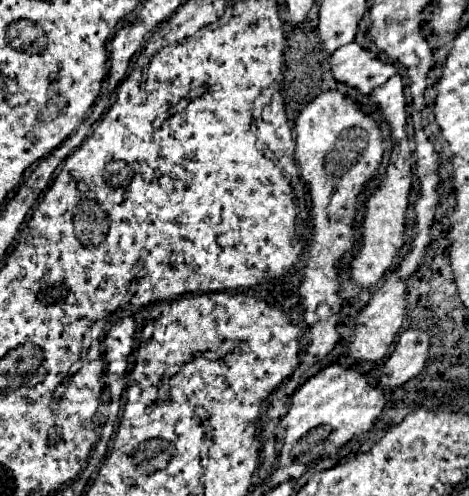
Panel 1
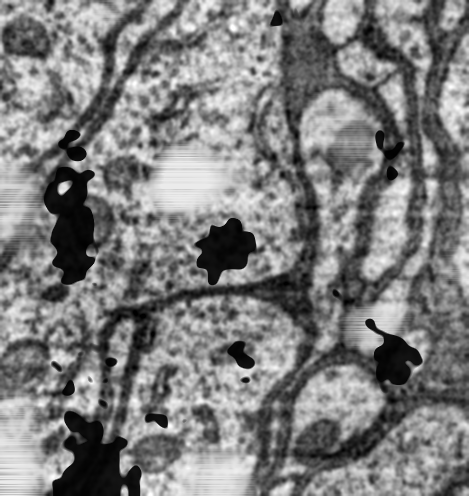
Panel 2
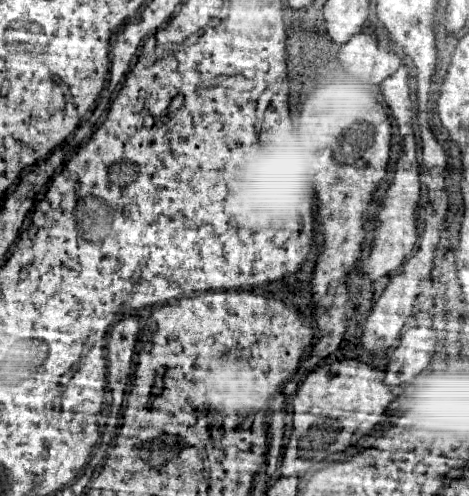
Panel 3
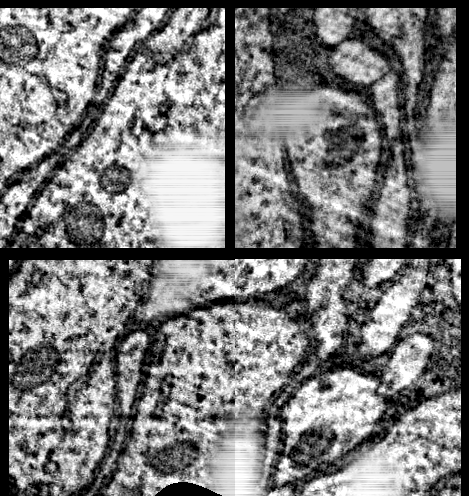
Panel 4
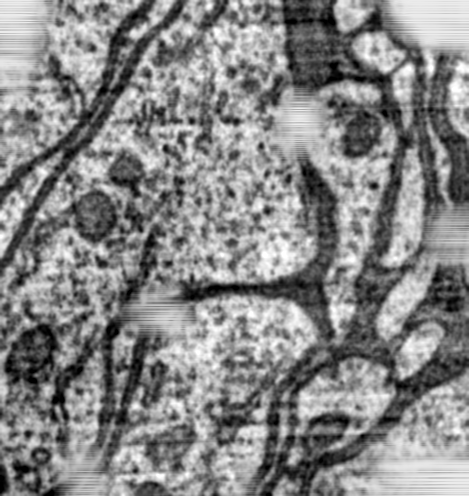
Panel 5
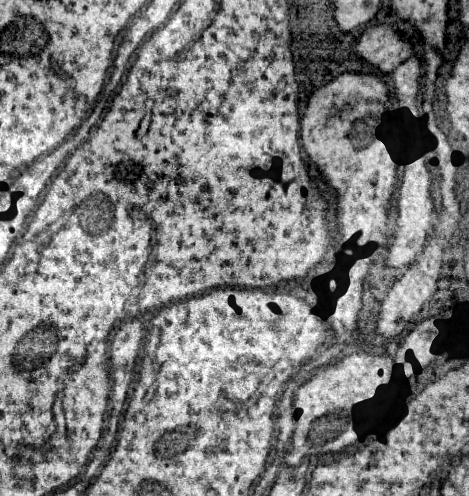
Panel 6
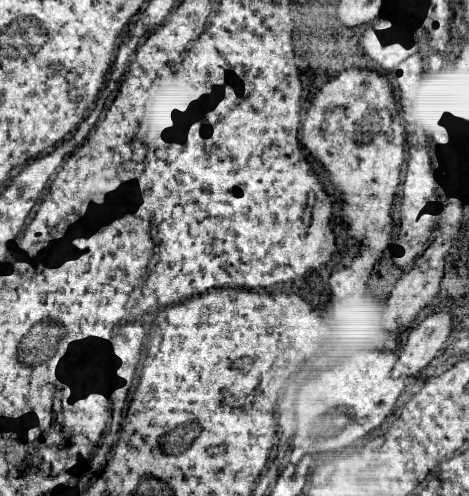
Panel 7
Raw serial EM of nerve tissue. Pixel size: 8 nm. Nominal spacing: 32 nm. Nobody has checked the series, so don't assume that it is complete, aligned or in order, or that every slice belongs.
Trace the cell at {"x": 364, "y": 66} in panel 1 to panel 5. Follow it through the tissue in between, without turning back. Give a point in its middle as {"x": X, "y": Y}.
{"x": 375, "y": 49}

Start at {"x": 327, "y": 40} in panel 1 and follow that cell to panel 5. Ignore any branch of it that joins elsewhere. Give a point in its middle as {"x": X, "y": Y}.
{"x": 356, "y": 3}

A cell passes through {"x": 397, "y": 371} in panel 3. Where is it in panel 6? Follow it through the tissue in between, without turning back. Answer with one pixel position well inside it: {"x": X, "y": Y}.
{"x": 424, "y": 343}

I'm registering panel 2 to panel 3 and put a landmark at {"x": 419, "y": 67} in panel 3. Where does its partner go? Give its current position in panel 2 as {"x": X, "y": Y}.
{"x": 419, "y": 67}

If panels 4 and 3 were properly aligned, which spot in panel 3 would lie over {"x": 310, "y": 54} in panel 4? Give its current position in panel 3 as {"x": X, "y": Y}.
{"x": 324, "y": 47}

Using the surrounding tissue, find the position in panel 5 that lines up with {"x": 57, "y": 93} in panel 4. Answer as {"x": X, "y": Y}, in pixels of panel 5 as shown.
{"x": 67, "y": 86}

